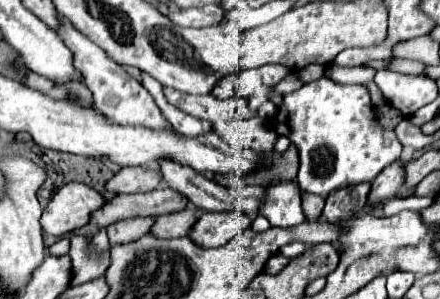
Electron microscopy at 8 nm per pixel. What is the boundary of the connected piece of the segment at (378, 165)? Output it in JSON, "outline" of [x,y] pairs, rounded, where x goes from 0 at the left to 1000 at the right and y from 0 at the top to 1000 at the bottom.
{"outline":[[[741,258],[691,278],[677,304],[645,318],[618,418],[627,445],[650,425],[650,458],[677,498],[682,632],[732,659],[782,612],[845,612],[877,552],[909,532],[916,495],[898,438],[855,405],[850,351],[827,284],[768,284]]]}

